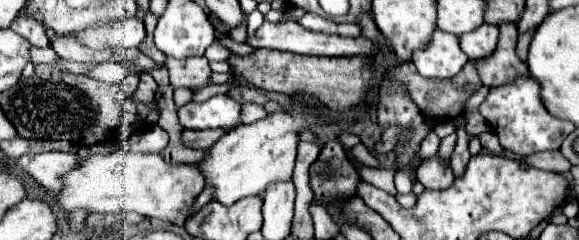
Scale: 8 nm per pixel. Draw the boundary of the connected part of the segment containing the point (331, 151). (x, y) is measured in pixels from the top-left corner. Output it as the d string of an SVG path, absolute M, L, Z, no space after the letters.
M328 141L320 157L310 167L310 185L318 203L328 203L340 195L354 195L358 185L356 167L350 167L338 141Z

